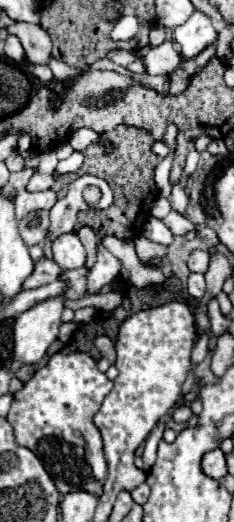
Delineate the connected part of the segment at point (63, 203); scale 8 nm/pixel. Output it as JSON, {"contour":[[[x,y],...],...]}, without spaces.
{"contour":[[[92,175],[77,178],[69,185],[66,196],[50,208],[50,240],[56,240],[58,236],[72,232],[77,221],[77,214],[90,209],[83,196],[84,190],[90,185],[97,186],[102,193],[95,209],[104,210],[112,205],[113,190],[105,180]]]}

